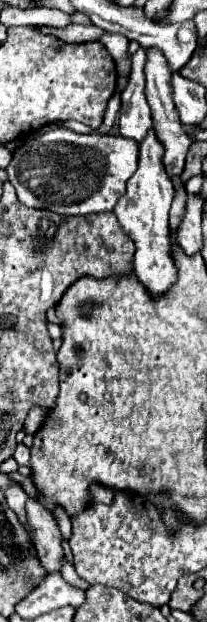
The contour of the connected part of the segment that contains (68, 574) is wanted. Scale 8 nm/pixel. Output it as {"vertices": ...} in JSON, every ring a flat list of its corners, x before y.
{"vertices":[[65,561,61,575,63,575,63,579,65,579,67,583,71,583,71,585,75,585,75,587,81,587,81,589,89,589,89,587,91,587,91,585,87,585,87,581,81,581,81,577,77,577,77,573,75,573,75,569,73,569,73,565,71,565,69,561]]}

